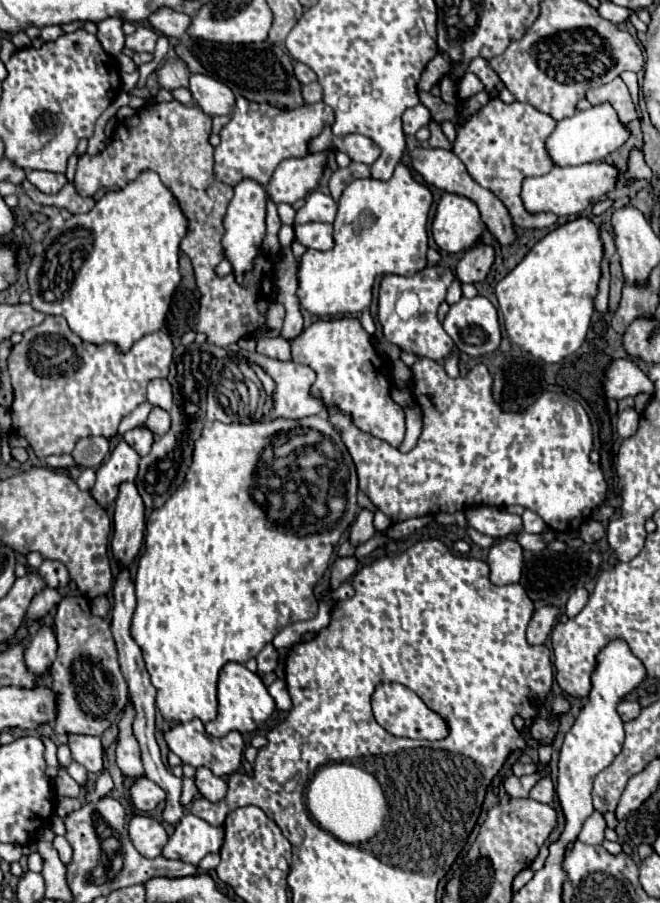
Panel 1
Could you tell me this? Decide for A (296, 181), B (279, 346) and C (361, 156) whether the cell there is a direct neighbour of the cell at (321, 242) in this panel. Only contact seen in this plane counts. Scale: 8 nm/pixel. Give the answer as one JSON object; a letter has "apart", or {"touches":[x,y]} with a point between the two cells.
{"A":"apart","B":"apart","C":"apart"}

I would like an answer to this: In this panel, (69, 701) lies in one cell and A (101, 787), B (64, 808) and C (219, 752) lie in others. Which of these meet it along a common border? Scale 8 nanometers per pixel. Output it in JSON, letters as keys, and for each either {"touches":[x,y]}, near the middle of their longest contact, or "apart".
{"A":"apart","B":"apart","C":"apart"}

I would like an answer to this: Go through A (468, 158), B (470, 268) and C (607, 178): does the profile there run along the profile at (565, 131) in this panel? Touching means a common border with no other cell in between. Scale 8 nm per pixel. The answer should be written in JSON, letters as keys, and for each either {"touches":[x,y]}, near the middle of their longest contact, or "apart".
{"A":{"touches":[546,148]},"B":"apart","C":{"touches":[577,164]}}

